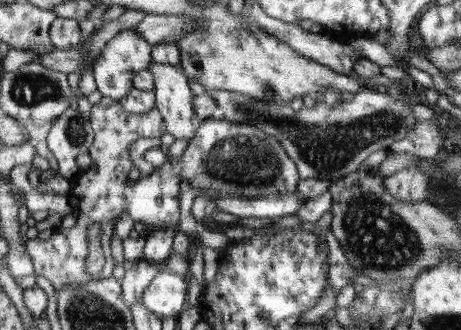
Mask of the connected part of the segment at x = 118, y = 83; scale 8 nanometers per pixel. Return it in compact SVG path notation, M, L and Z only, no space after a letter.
M137 26L116 33L116 36L104 45L91 68L97 89L101 94L114 100L125 98L127 92L134 87L133 76L150 64L151 47L151 44L137 33Z

